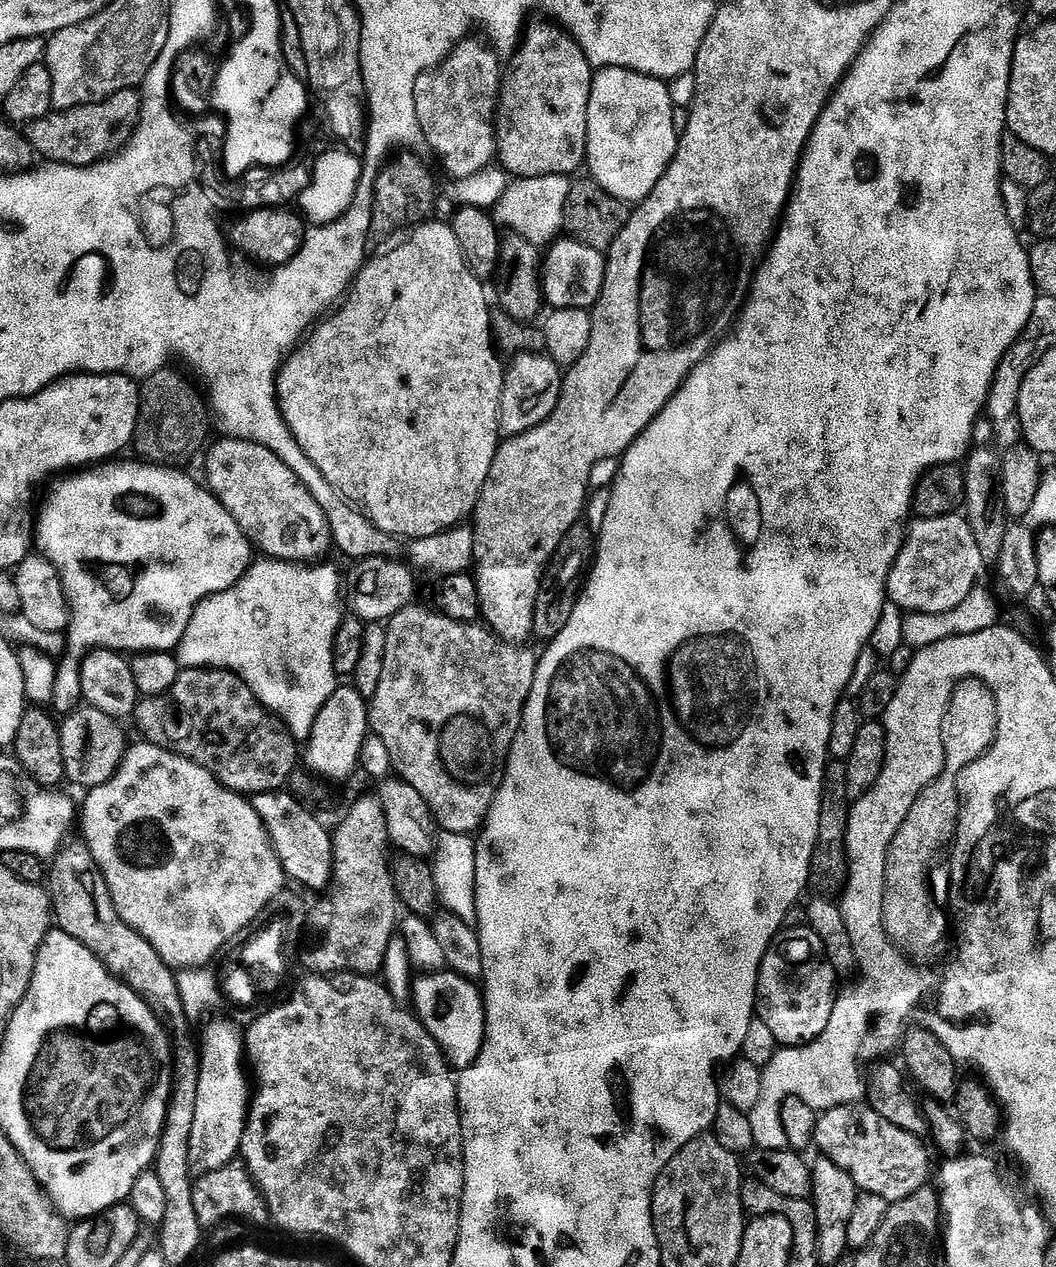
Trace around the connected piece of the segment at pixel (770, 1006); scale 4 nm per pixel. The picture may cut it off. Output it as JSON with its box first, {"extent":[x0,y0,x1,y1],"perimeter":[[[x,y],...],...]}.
{"extent":[758,927,838,1048],"perimeter":[[[789,927],[777,936],[760,967],[758,1000],[762,1005],[762,1016],[764,1012],[764,1020],[773,1038],[777,1040],[777,1045],[789,1048],[819,1038],[830,1022],[831,1011],[838,997],[836,969],[827,959],[812,960],[812,955],[821,951],[820,936],[811,927],[803,927]]]}

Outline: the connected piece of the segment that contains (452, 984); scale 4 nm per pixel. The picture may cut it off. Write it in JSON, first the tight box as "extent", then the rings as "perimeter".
{"extent":[410,970,486,1069],"perimeter":[[[436,970],[421,976],[424,977],[415,981],[410,992],[416,1003],[415,1015],[424,1023],[424,1029],[440,1043],[453,1069],[470,1067],[478,1058],[486,1035],[486,1000],[481,989],[479,992],[471,979],[451,970]]]}

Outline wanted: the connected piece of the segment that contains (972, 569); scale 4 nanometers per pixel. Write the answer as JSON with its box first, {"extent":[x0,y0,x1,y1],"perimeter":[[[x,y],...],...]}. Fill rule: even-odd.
{"extent":[887,514,985,614],"perimeter":[[[960,514],[946,516],[926,516],[915,521],[907,529],[904,545],[888,575],[887,599],[892,600],[905,613],[925,612],[926,614],[942,614],[946,610],[954,610],[958,602],[966,602],[966,594],[978,587],[976,580],[984,568],[985,549],[974,538],[974,530],[967,519]]]}

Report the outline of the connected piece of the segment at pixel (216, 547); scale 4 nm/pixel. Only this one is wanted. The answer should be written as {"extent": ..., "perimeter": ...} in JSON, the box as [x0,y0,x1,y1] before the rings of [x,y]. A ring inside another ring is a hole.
{"extent":[54,462,254,654],"perimeter":[[[108,462],[81,471],[77,480],[72,480],[65,486],[65,493],[60,492],[56,496],[58,515],[68,516],[80,508],[85,520],[80,520],[77,524],[72,520],[60,520],[56,524],[57,534],[68,536],[76,528],[77,542],[85,544],[80,552],[81,558],[92,564],[112,564],[116,560],[117,574],[124,576],[128,583],[121,586],[120,597],[115,600],[102,581],[72,568],[76,564],[74,549],[58,549],[54,563],[61,573],[66,574],[70,584],[72,579],[72,584],[80,595],[73,595],[70,600],[70,628],[71,631],[76,631],[77,638],[87,646],[123,650],[128,654],[171,653],[179,649],[180,639],[186,634],[186,626],[197,606],[208,596],[234,586],[245,576],[254,560],[254,544],[207,487],[200,485],[199,488],[186,473],[175,472],[172,469],[175,467],[172,466],[151,462],[116,463],[120,462]]]}

